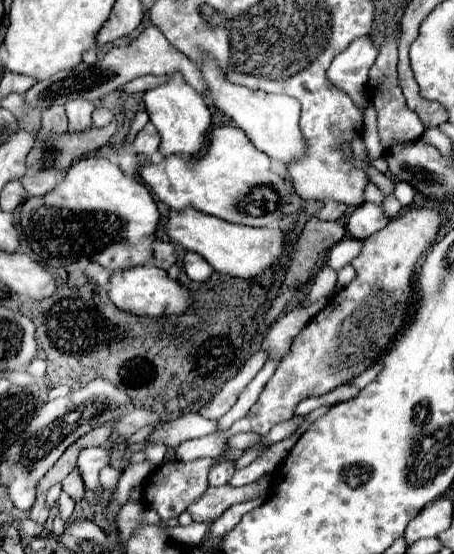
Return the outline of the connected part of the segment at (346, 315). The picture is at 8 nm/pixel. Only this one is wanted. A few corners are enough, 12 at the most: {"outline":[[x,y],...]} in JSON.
{"outline":[[438,213],[364,239],[356,277],[296,335],[250,413],[175,458],[220,457],[236,433],[350,383],[386,353],[412,303]]}

